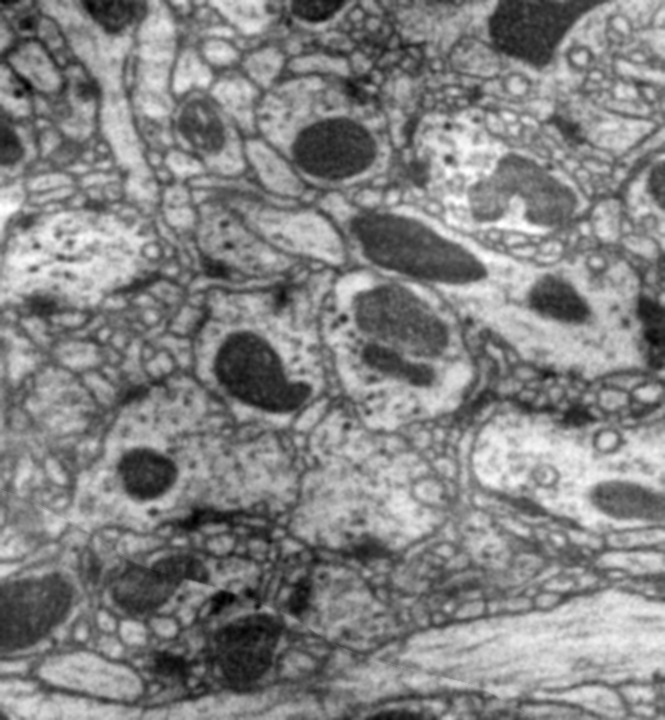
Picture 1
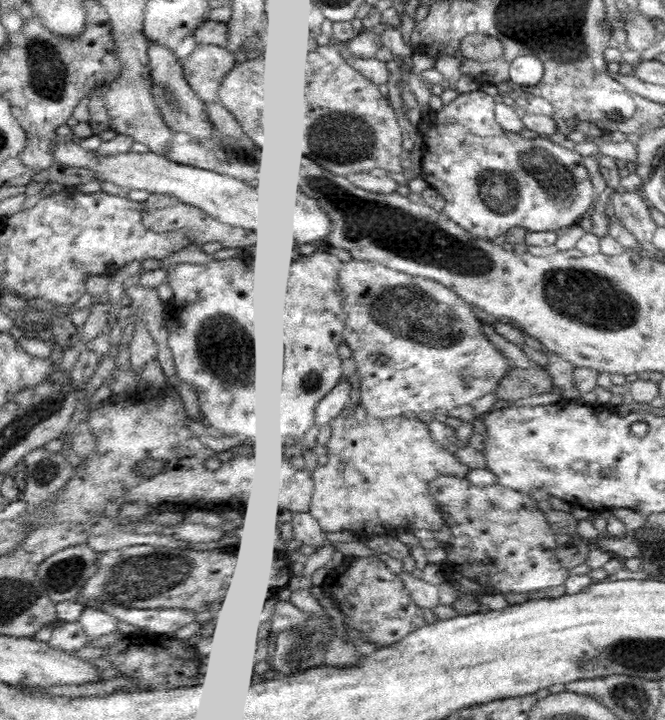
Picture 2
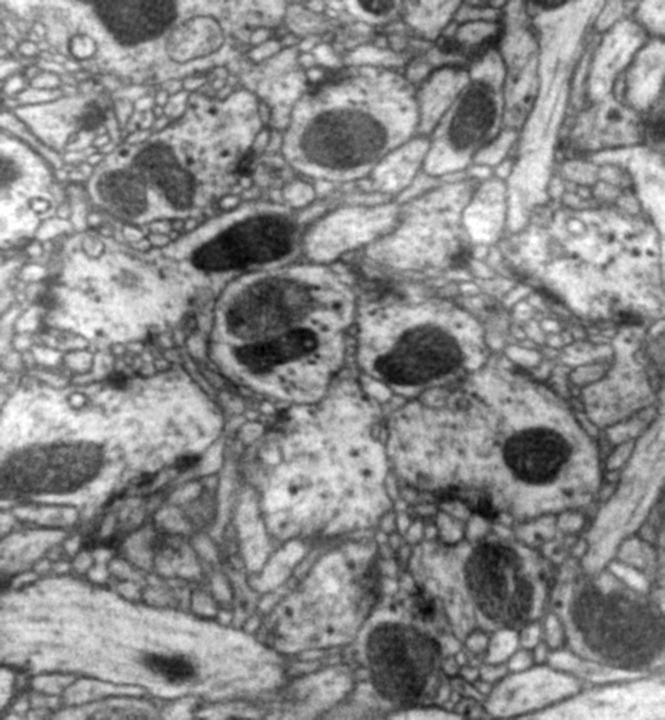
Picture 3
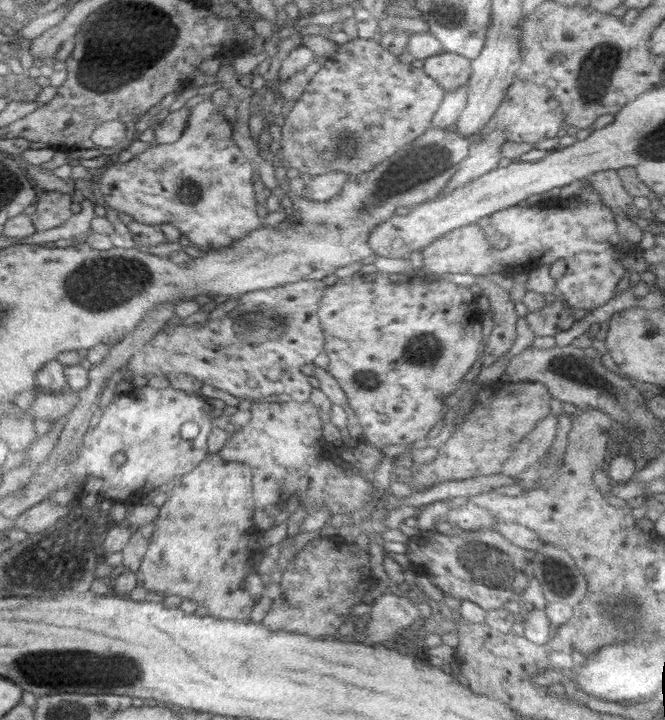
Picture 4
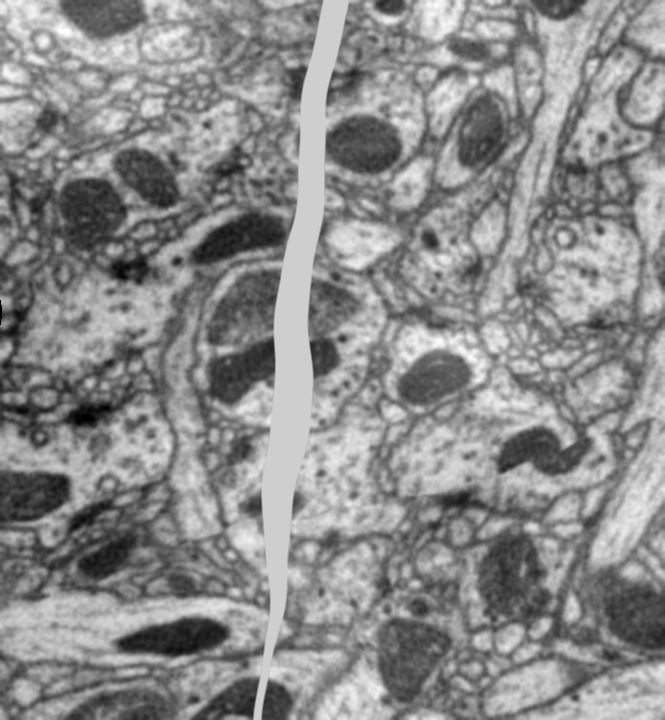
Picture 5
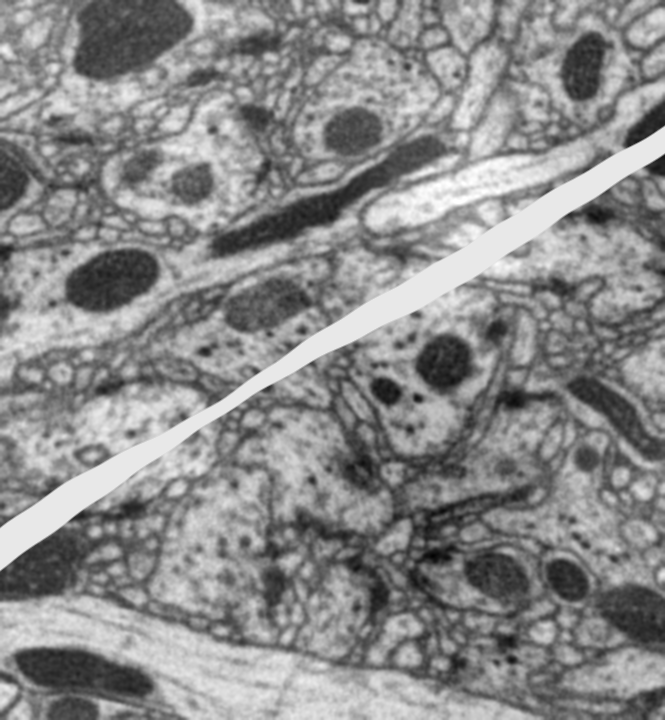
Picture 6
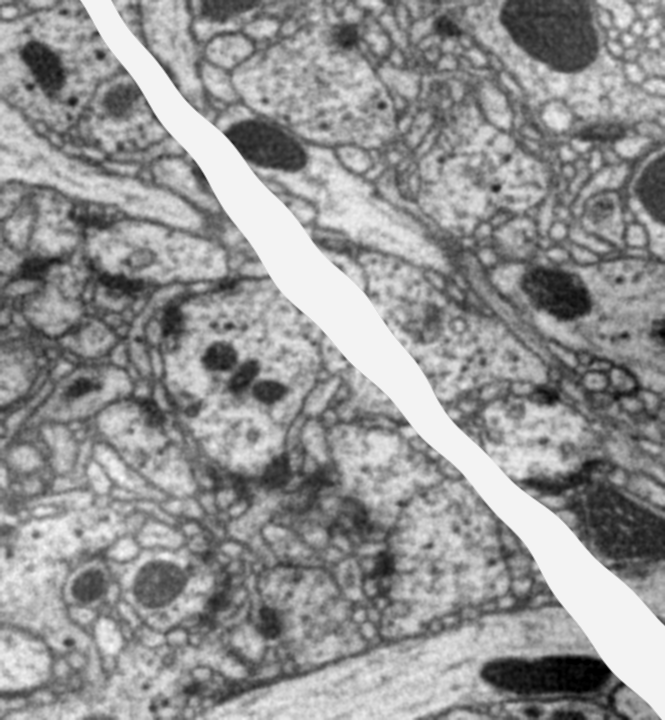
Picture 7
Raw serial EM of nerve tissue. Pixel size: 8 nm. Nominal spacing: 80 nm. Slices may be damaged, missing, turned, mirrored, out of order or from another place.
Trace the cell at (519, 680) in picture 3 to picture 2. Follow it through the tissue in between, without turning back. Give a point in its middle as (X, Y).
(13, 660)

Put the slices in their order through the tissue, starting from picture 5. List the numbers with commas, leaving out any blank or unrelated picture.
5, 3, 1, 2, 6, 4, 7

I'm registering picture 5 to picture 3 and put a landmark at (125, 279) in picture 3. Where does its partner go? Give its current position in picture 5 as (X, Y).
(100, 301)

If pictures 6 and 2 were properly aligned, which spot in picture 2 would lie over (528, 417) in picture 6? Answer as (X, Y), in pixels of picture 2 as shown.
(126, 420)

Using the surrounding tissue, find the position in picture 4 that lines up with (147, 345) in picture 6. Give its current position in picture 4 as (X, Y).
(154, 351)

